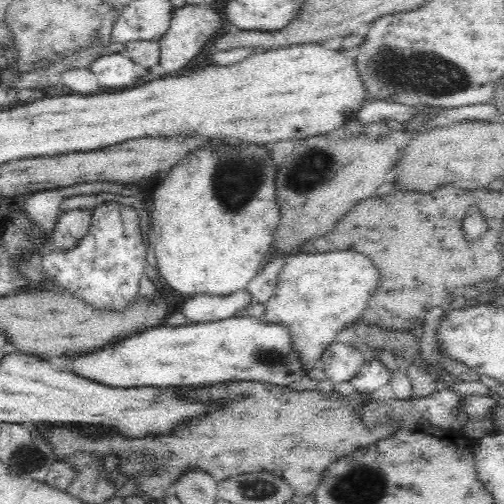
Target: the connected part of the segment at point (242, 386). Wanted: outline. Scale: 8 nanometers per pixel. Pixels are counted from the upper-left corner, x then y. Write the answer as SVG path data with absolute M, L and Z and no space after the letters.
M230 382L230 384L216 384L216 386L191 387L182 396L194 402L220 402L220 406L212 412L206 412L204 418L196 416L190 418L188 424L182 422L180 426L174 428L172 434L168 436L143 436L142 438L128 438L120 433L108 434L101 438L86 436L78 429L68 429L68 427L52 428L49 426L38 426L43 432L43 438L50 443L53 448L55 458L64 461L66 456L74 452L93 452L96 456L106 458L110 454L119 458L118 468L127 478L133 478L138 495L144 498L153 499L161 502L168 494L167 490L186 470L202 470L207 472L218 482L236 476L238 472L260 472L268 470L274 476L286 480L294 494L304 497L314 492L318 486L318 478L326 470L328 464L334 460L342 458L354 452L360 446L374 444L377 440L382 440L392 436L397 432L393 420L384 420L374 426L365 426L363 410L361 408L370 400L370 393L355 392L350 396L342 395L339 392L324 394L318 389L296 391L284 386L274 386L274 384L262 382Z

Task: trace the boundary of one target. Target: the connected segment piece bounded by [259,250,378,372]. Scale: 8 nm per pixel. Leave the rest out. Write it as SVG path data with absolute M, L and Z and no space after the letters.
M338 250L321 253L296 252L285 257L285 263L278 275L274 296L264 303L265 312L259 318L267 323L281 324L290 329L292 347L298 351L304 371L314 368L328 345L348 325L362 316L374 290L378 288L378 270L374 270L372 260L360 252Z

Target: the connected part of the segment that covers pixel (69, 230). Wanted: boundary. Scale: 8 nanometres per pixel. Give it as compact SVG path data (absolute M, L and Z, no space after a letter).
M72 209L59 217L49 238L57 250L68 252L89 231L92 209Z

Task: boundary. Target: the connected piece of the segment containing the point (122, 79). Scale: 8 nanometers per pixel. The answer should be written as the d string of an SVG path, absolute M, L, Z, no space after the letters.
M126 53L105 54L92 62L91 72L106 88L120 88L132 84L136 78L135 62Z

